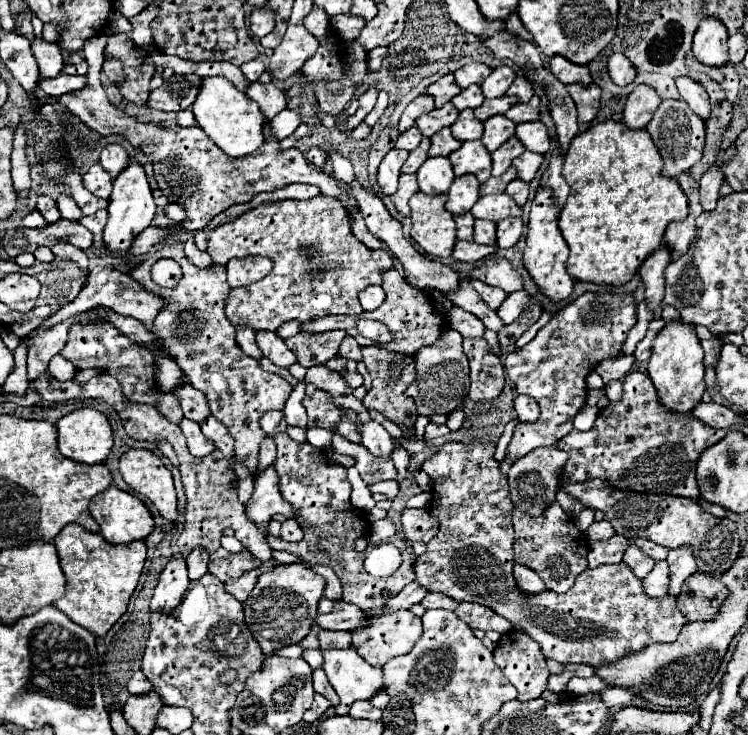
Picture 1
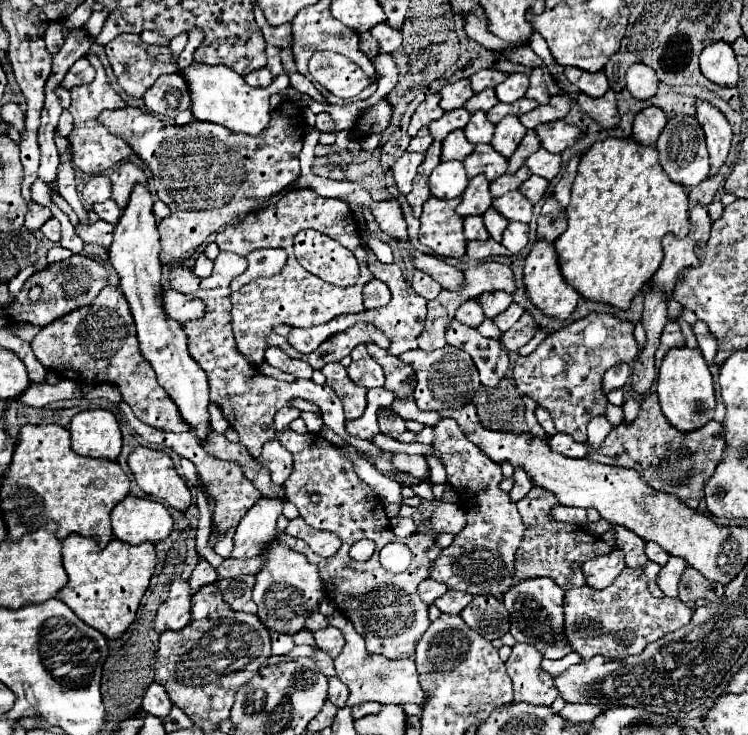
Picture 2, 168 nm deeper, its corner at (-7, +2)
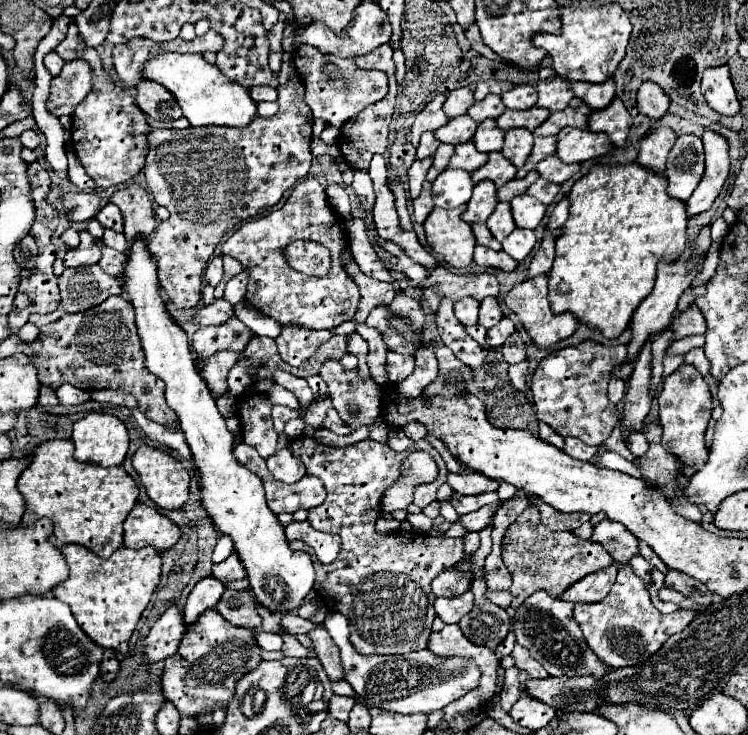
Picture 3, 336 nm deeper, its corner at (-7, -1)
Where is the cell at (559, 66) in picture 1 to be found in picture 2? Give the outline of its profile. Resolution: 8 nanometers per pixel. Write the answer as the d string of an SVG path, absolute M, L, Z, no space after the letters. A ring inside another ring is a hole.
M565 68L563 74L573 86L577 86L579 92L583 92L591 98L601 98L609 90L605 72L591 74L591 72L579 72L579 68Z

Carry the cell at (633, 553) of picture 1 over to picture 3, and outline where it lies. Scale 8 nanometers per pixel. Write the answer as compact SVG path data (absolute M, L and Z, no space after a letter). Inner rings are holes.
M609 519L595 525L591 541L601 543L617 565L627 565L635 555L639 555L639 539L621 523Z

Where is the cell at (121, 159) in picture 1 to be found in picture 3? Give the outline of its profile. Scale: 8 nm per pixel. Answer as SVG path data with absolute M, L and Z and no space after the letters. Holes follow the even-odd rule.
M127 183L117 189L111 201L121 209L125 237L131 243L135 235L151 235L155 229L155 213L151 207L151 195L139 183Z

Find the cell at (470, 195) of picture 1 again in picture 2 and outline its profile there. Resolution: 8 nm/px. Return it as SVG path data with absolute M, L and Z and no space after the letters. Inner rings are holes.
M479 174L471 178L467 190L461 196L461 204L455 208L459 216L483 216L487 208L491 208L493 196L489 192L489 180Z

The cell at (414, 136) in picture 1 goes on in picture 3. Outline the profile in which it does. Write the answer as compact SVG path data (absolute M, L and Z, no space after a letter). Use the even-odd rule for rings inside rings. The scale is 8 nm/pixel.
M423 133L421 141L419 141L419 147L417 147L417 159L431 157L437 147L439 147L439 141L433 137L433 133Z

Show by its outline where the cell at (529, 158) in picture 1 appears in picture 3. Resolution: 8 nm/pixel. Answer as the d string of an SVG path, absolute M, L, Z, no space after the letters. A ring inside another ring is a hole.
M551 155L551 157L547 157L547 159L543 159L543 161L537 163L537 171L539 171L539 175L543 179L561 185L563 181L567 181L569 177L573 177L579 171L579 163L567 165L563 161L559 161L555 155Z

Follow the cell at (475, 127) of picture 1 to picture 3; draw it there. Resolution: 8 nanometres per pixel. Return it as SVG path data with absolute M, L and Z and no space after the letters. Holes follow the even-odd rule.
M485 119L477 127L477 133L473 137L473 143L475 143L477 151L483 151L483 153L499 151L503 147L503 135L505 133L497 127L497 123L493 119Z

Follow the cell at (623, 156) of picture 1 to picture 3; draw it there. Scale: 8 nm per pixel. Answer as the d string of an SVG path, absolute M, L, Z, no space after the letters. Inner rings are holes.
M597 163L597 165L593 165L587 175L583 175L579 181L575 181L575 185L573 185L573 189L569 193L569 219L563 225L563 233L557 237L557 255L555 255L553 267L549 271L549 303L551 303L551 309L555 313L571 311L581 323L601 329L605 337L609 337L609 339L617 337L629 325L631 315L639 307L639 303L651 293L653 283L655 283L655 275L657 275L659 259L675 261L687 249L685 227L687 227L687 207L685 207L683 201L671 199L667 195L667 179L661 173L655 173L655 171L647 169L647 167L641 167L639 163L625 163L625 165Z

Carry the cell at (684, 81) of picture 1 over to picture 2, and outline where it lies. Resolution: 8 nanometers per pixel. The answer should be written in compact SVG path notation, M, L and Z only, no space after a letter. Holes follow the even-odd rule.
M697 100L697 120L705 132L707 140L707 150L709 150L709 162L711 170L709 176L715 176L719 168L725 164L729 146L731 146L731 126L725 120L725 116L711 104Z

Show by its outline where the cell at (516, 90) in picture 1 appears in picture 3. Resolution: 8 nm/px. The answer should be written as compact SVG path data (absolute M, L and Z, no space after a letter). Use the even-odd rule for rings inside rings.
M539 69L537 93L539 93L537 105L549 111L565 109L573 97L569 83L565 79L559 79L559 75L555 75L553 69Z

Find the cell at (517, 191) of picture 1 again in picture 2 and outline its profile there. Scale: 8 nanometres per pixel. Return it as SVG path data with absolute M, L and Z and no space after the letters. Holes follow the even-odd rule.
M531 176L519 190L521 190L533 204L537 204L537 202L545 196L547 188L549 188L549 182L547 182L545 178L541 178L541 176Z

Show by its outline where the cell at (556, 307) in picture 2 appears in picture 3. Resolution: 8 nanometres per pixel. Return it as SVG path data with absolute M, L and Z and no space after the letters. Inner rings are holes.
M537 275L537 277L531 277L531 279L525 279L523 283L515 285L509 295L503 299L507 303L507 307L519 315L519 321L523 323L523 327L527 329L527 333L533 337L533 341L537 343L539 349L543 347L551 347L555 345L557 341L569 337L575 329L577 329L577 319L575 315L571 313L561 313L561 315L555 315L551 311L551 305L549 305L549 291L547 291L547 275Z

